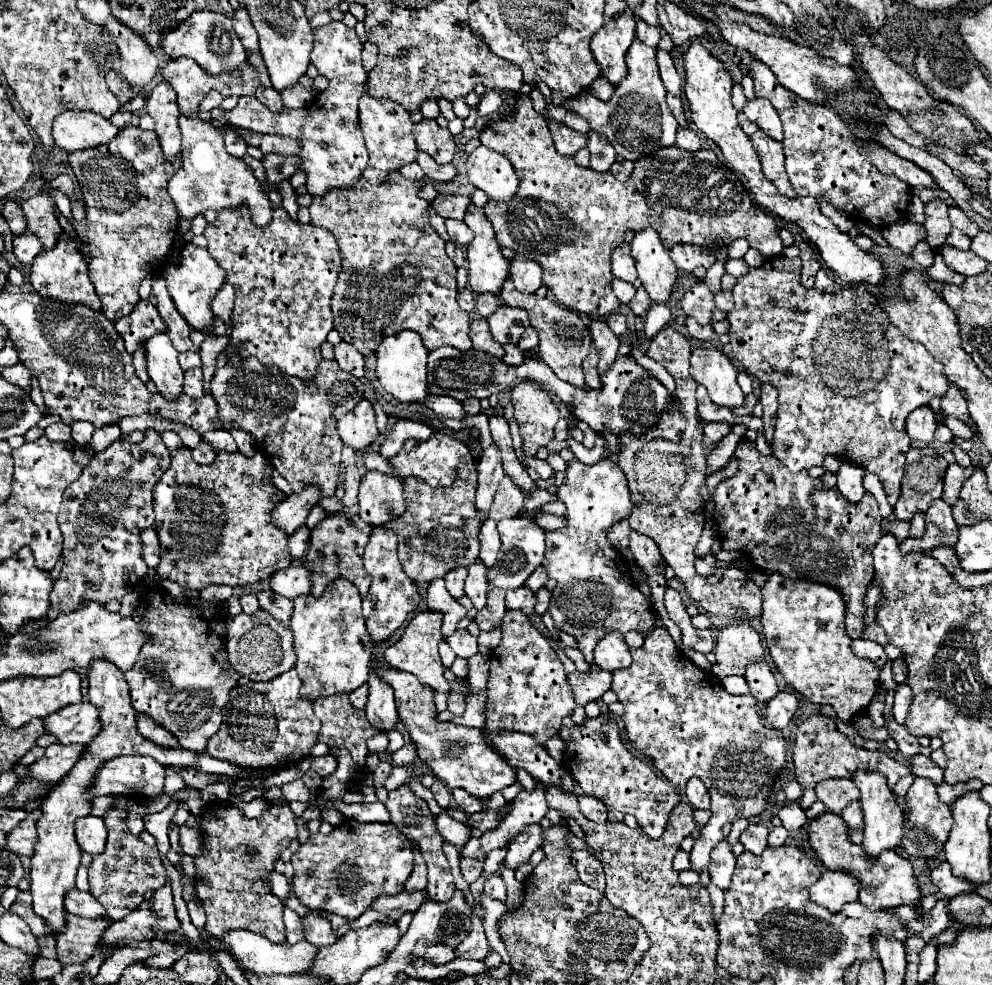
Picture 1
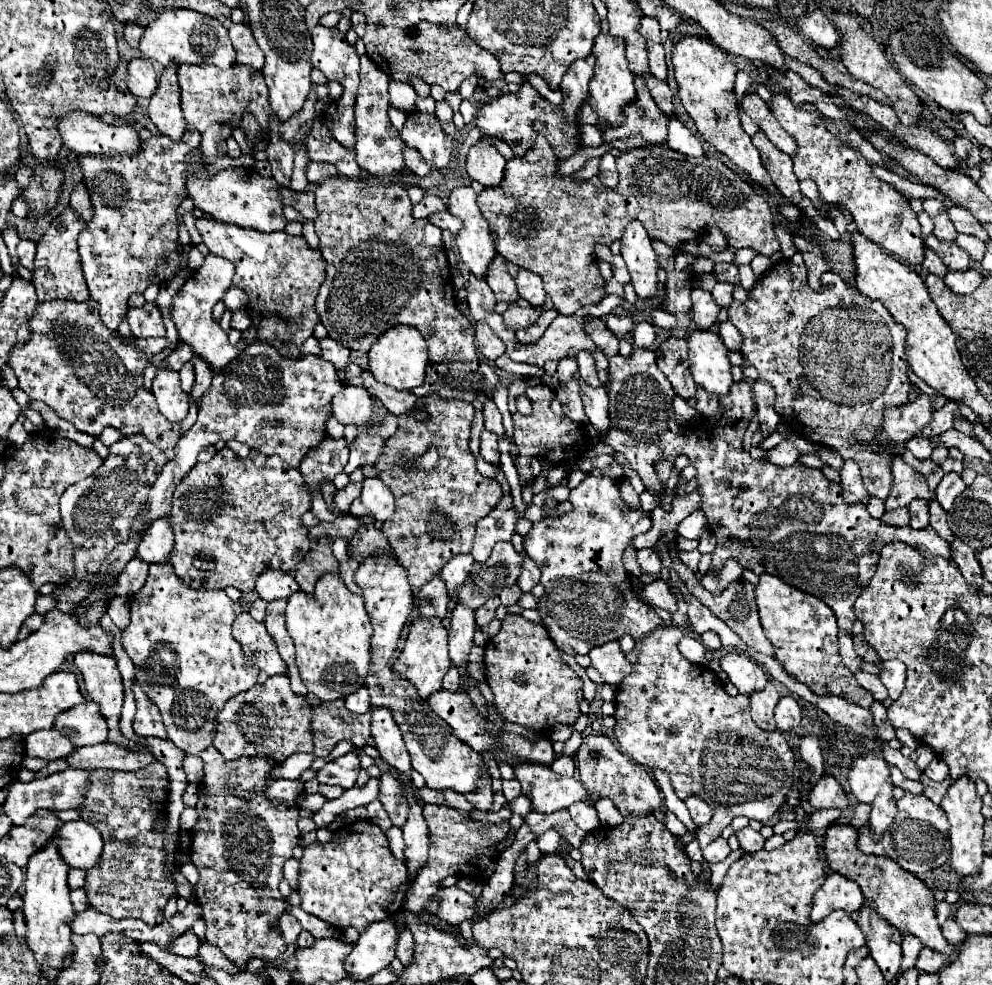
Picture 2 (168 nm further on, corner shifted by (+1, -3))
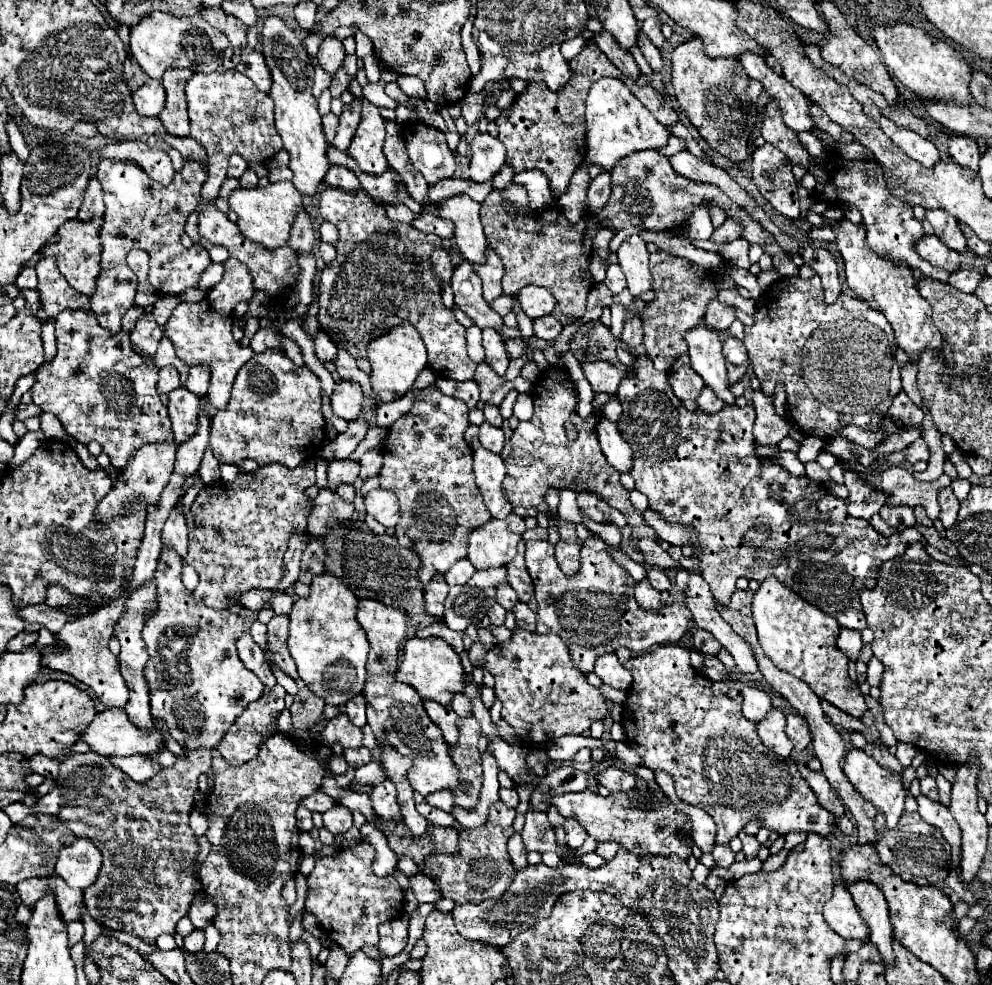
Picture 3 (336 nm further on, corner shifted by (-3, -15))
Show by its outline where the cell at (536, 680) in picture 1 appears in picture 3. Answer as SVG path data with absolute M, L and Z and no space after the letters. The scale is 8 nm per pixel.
M520 627L512 629L512 637L506 643L494 645L484 657L482 667L494 677L494 693L502 701L502 719L514 729L520 743L526 747L544 747L568 733L584 733L594 721L604 721L608 717L608 701L600 689L586 681L586 675L576 669L568 653L566 643L558 635L538 635L524 631Z

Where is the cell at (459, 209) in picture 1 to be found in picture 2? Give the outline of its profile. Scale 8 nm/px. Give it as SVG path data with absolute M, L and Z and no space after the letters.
M426 195L420 203L414 205L412 215L416 215L416 219L420 219L420 217L430 217L432 213L442 213L442 211L448 211L446 203L436 195Z

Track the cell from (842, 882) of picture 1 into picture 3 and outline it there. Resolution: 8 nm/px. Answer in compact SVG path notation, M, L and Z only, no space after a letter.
M844 885L834 887L832 899L824 905L826 923L844 939L868 941L868 925L856 911L856 905Z

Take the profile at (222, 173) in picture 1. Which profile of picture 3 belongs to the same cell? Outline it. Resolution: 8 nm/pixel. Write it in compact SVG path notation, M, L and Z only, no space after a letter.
M278 181L270 183L266 187L254 187L254 189L235 189L229 197L229 207L238 215L238 229L240 233L256 243L262 243L266 249L278 249L288 243L288 231L294 223L294 217L298 213L298 207L302 203L302 195L292 187L290 181Z

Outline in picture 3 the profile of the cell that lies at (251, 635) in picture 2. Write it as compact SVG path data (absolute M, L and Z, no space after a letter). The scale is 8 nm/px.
M246 631L242 633L242 637L236 641L236 649L240 655L240 661L246 665L246 669L250 669L266 687L274 687L276 679L272 675L272 669L268 667L266 659L264 659L264 651L260 649L260 645L252 639L252 635Z

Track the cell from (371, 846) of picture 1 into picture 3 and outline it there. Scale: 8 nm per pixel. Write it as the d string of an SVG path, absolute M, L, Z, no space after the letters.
M360 841L356 847L340 849L332 857L322 857L316 861L316 867L308 875L308 897L306 897L306 911L316 915L324 935L340 945L348 957L352 957L364 945L378 945L378 925L394 919L404 909L404 893L394 877L376 877L372 873L374 861L374 847L366 841Z

